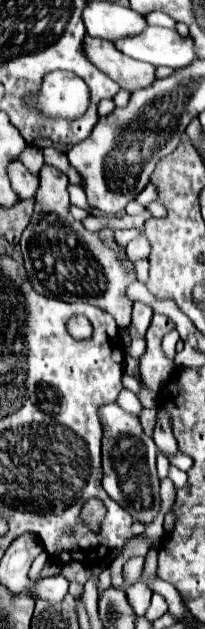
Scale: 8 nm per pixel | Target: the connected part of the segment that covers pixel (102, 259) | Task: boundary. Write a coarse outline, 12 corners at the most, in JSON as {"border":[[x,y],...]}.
{"border":[[41,168],[19,246],[37,294],[131,324],[133,264],[69,214],[67,176]]}

